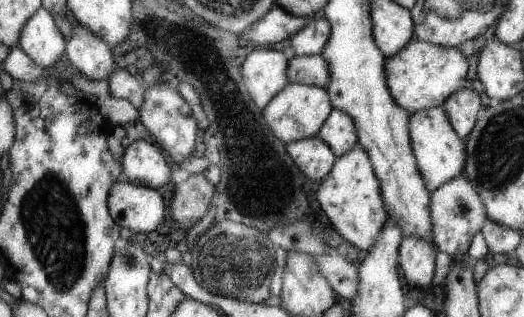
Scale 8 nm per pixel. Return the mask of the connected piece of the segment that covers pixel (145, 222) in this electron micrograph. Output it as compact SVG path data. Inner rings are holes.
M124 178L111 183L105 201L112 221L132 231L151 232L164 219L164 203L152 188L134 185Z

